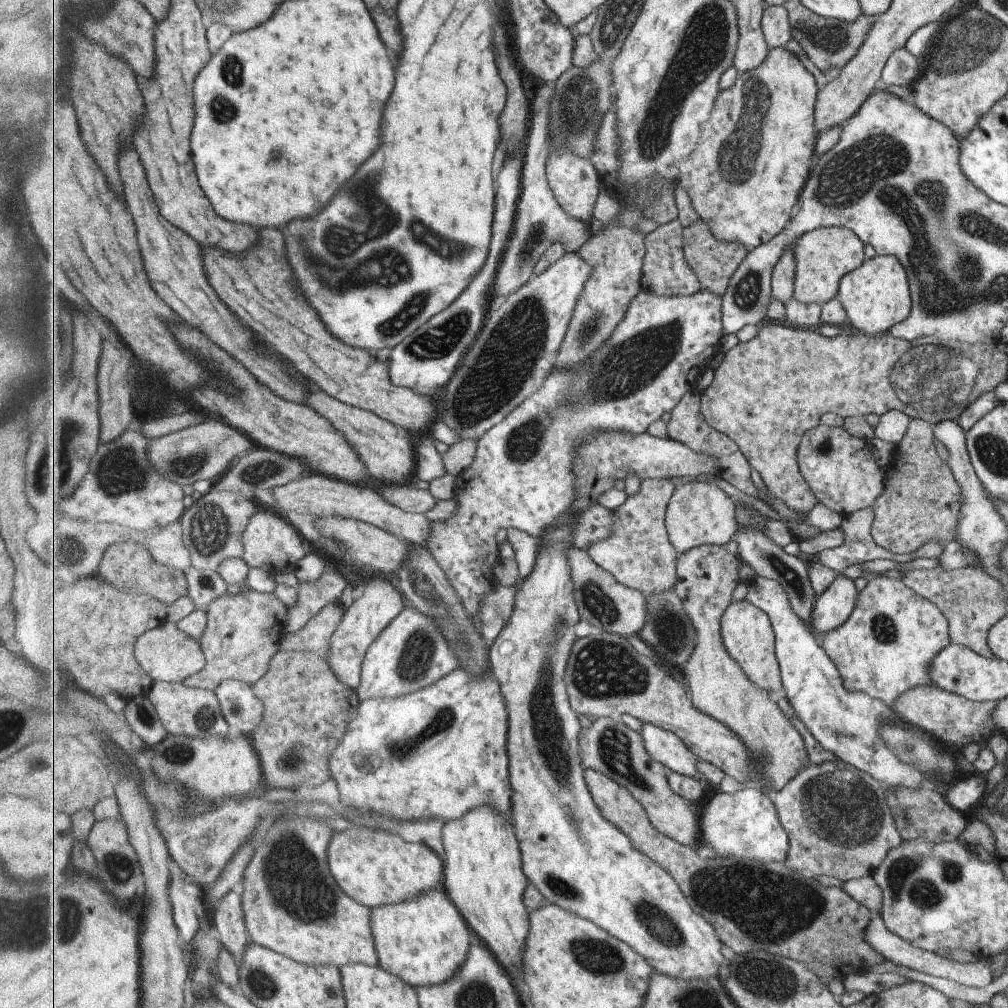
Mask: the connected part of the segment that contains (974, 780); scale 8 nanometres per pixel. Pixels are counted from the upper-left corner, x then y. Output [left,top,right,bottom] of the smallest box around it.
[941,773,986,813]

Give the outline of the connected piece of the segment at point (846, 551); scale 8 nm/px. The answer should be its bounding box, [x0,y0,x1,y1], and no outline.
[816,507,918,573]

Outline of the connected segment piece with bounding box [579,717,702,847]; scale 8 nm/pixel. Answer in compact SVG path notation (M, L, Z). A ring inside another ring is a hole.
M601 717L588 727L582 728L579 739L582 765L595 769L630 790L631 794L646 808L650 821L657 830L687 846L699 846L702 828L699 828L699 810L689 800L679 796L670 785L669 770L655 760L646 749L641 732L629 728L620 718Z

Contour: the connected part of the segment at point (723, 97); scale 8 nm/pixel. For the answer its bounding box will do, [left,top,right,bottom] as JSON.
[677,46,817,251]

